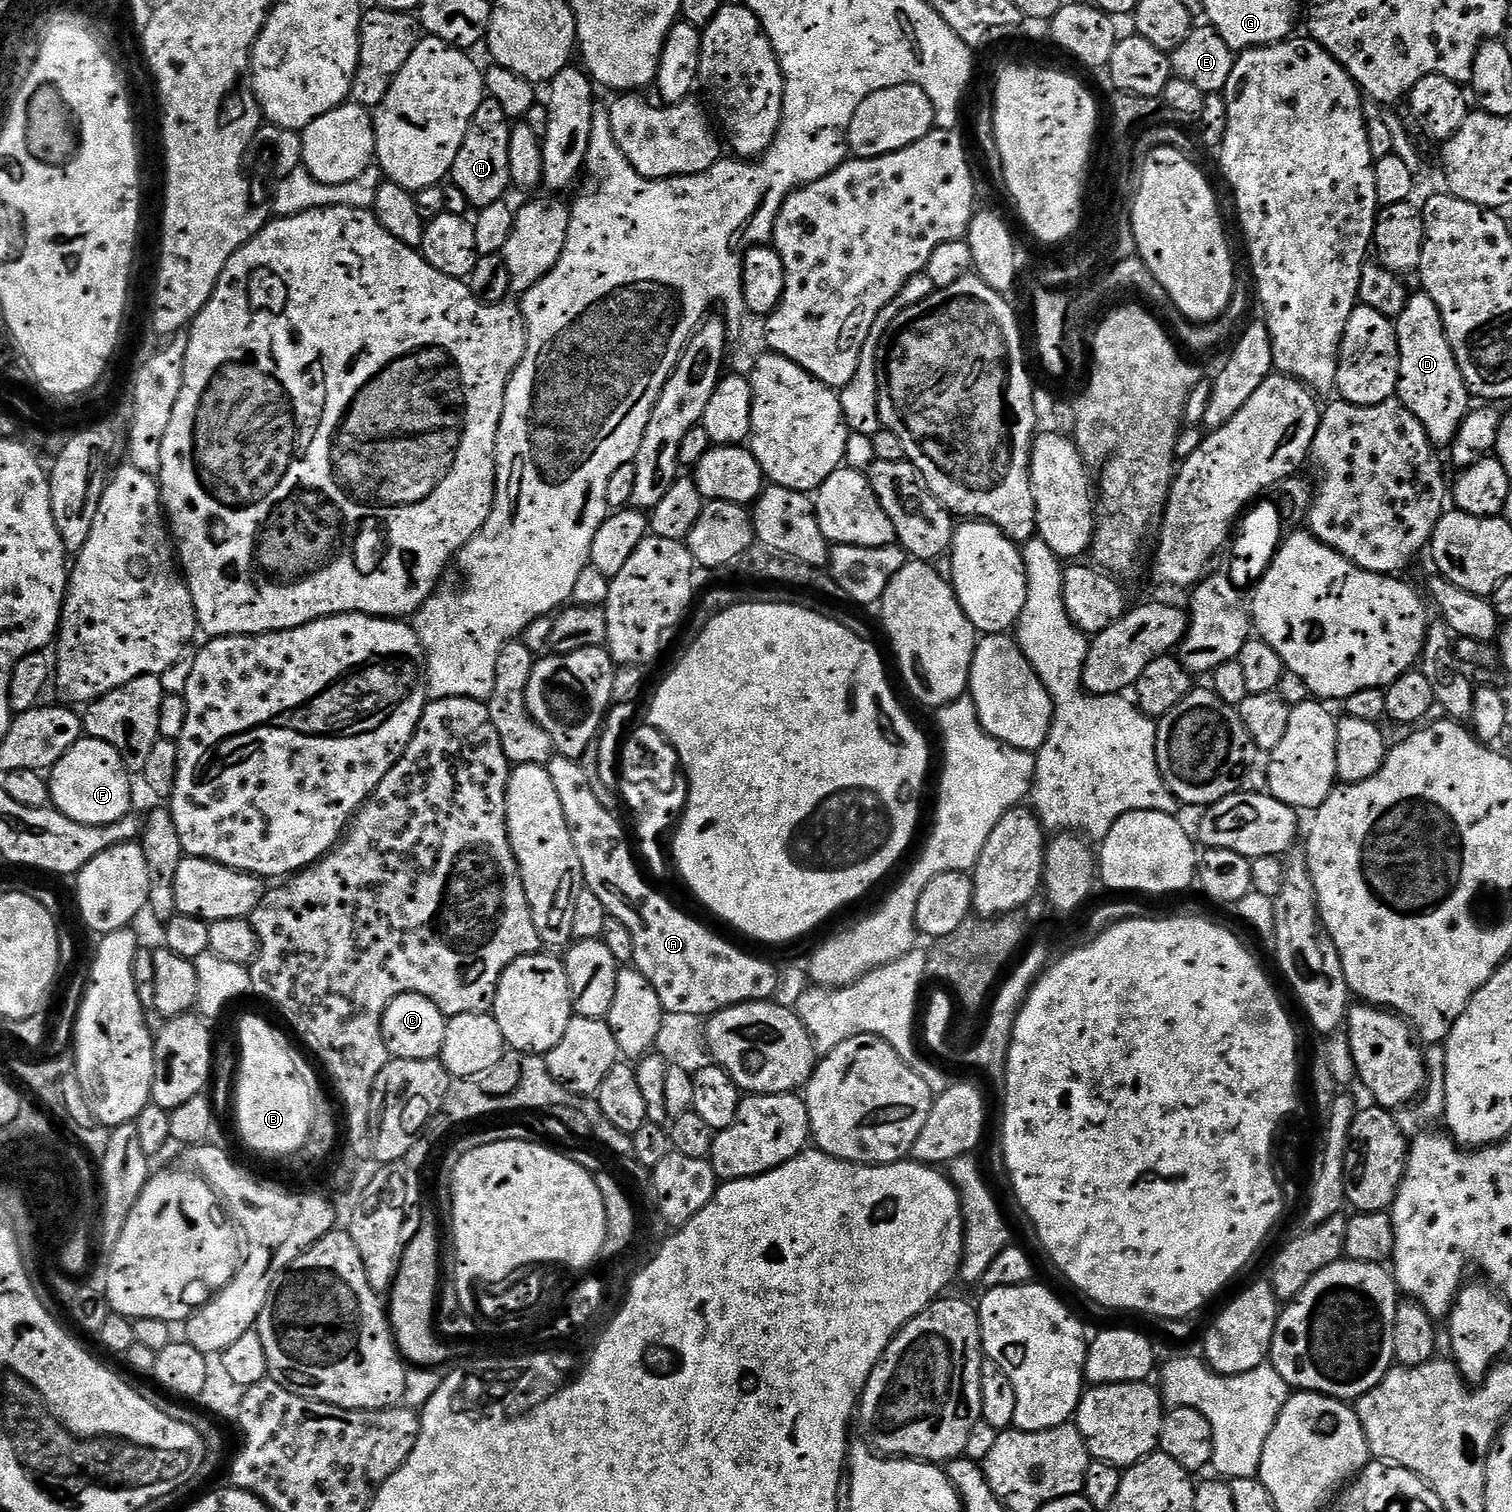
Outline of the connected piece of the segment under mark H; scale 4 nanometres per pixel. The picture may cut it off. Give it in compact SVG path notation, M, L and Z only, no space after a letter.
M485 98L470 126L466 130L466 138L462 142L462 150L458 150L458 158L454 158L454 166L450 173L450 184L462 190L473 209L479 210L490 206L490 202L505 199L512 188L510 178L510 134L513 125L502 111L498 102Z

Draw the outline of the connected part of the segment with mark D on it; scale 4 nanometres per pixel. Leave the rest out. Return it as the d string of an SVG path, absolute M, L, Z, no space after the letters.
M1420 290L1409 295L1400 316L1395 317L1396 337L1400 347L1400 381L1396 396L1400 403L1422 422L1426 434L1437 446L1451 445L1470 411L1470 389L1454 358L1454 350L1442 322L1438 306Z

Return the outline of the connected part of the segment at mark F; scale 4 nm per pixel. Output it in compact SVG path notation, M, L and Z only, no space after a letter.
M82 738L50 770L47 777L51 803L56 811L66 814L74 822L83 824L109 824L129 815L132 804L130 773L123 758L101 740Z

